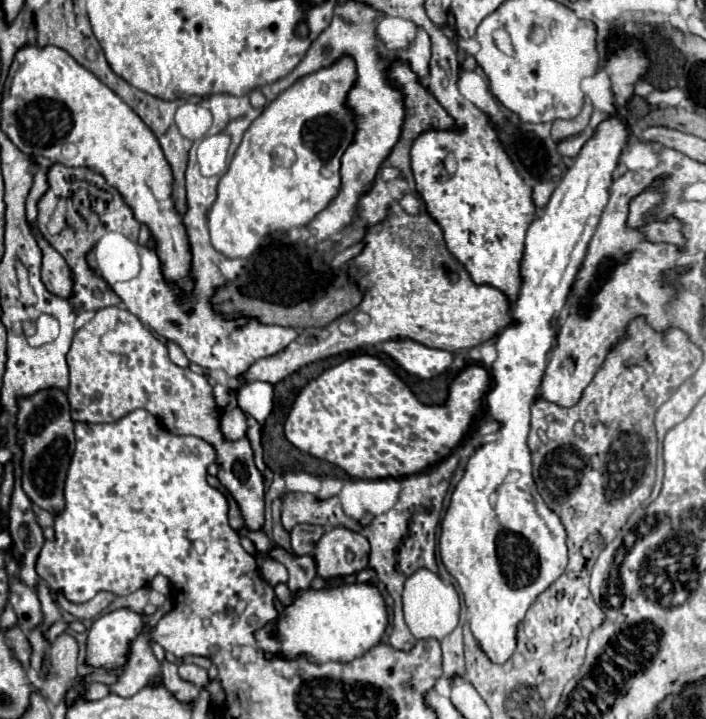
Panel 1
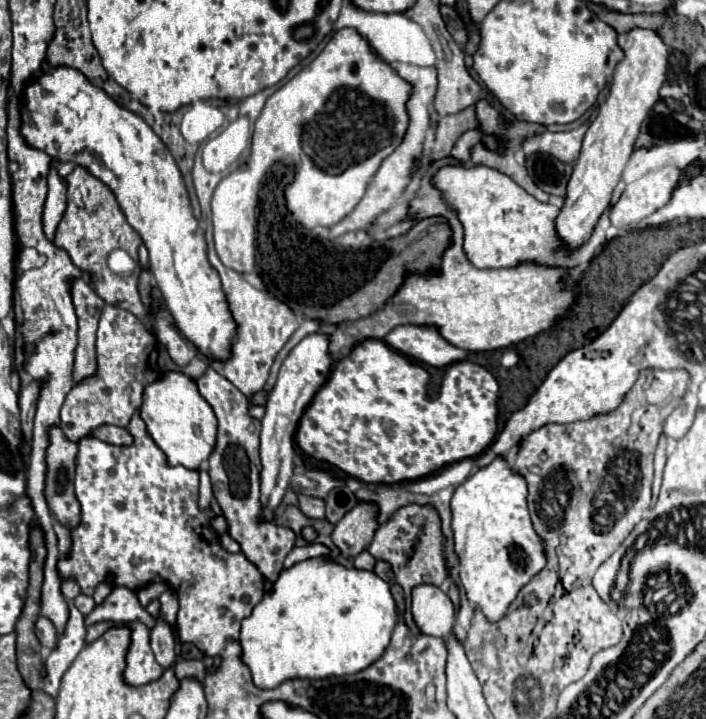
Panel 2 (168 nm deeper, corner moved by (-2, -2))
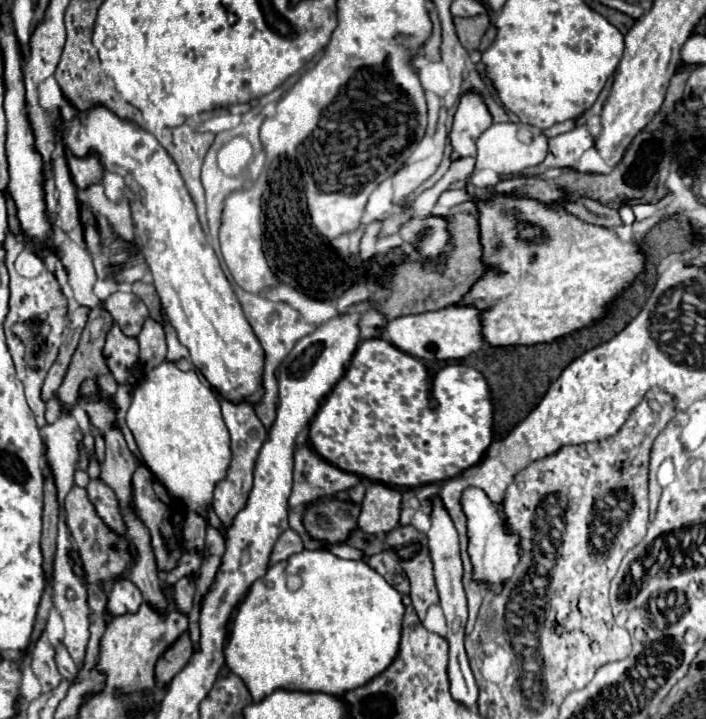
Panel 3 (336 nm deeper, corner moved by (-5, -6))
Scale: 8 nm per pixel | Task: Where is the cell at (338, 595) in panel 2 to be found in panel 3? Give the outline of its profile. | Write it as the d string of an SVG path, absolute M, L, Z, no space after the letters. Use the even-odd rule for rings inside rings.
M303 550L275 566L271 566L267 570L267 574L259 580L255 580L249 588L249 594L245 596L245 600L239 604L239 612L237 618L233 622L233 630L231 630L231 638L224 647L225 664L231 672L235 672L249 688L253 702L261 702L265 696L269 696L275 690L299 690L299 692L325 692L325 694L339 694L339 692L347 692L351 688L359 688L363 686L367 680L375 678L379 672L383 672L387 668L387 664L391 664L391 660L395 658L395 652L399 650L399 636L401 636L401 620L403 620L403 612L405 606L401 602L401 594L385 582L385 578L381 574L377 574L373 568L367 566L367 562L363 560L343 560L333 556L327 550ZM297 576L299 578L299 586L291 588L289 586L289 578Z

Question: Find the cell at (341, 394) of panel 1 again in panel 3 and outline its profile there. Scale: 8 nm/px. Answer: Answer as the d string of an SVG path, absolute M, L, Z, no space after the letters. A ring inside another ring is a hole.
M369 338L359 342L349 370L327 394L319 412L311 420L309 442L321 458L345 472L365 476L387 486L417 488L459 476L463 470L481 460L493 440L493 418L487 416L493 416L491 390L483 374L475 368L447 364L435 374L433 388L429 390L429 376L419 360L401 352L383 338ZM431 392L437 400L435 408L431 408L429 402Z

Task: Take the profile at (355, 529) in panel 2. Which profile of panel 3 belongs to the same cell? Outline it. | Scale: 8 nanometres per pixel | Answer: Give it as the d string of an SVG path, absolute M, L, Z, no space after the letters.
M373 484L361 502L357 526L361 532L377 536L381 532L389 532L399 526L399 512L401 512L401 492L391 490L383 484Z

